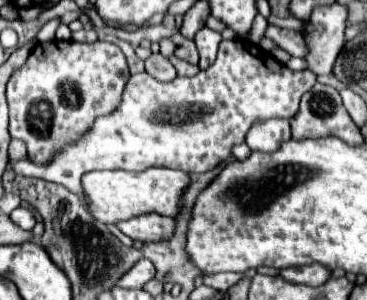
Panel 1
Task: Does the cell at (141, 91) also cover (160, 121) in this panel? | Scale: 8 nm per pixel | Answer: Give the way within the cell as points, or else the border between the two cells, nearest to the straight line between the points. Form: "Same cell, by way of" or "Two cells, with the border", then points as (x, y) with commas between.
Same cell, by way of (147, 109)

